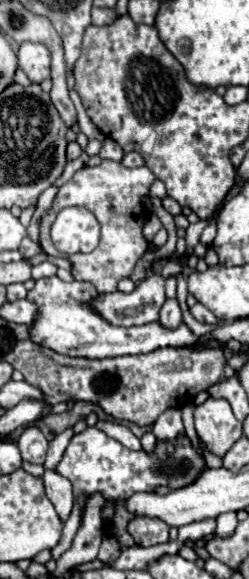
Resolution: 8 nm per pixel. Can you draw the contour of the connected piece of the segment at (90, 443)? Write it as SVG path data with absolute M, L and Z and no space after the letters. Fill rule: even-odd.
M92 427L82 431L80 435L74 435L62 461L58 463L56 471L64 475L66 479L72 481L74 495L78 493L94 493L100 491L106 499L116 499L116 515L110 525L110 533L116 535L122 547L134 545L132 537L126 533L126 525L132 519L132 515L126 511L124 501L134 495L136 491L152 491L160 485L168 485L170 489L180 489L190 485L206 467L204 459L192 449L190 441L186 435L180 435L174 441L168 443L158 443L154 453L144 453L144 451L130 451L122 447L118 441L110 439L104 431Z

